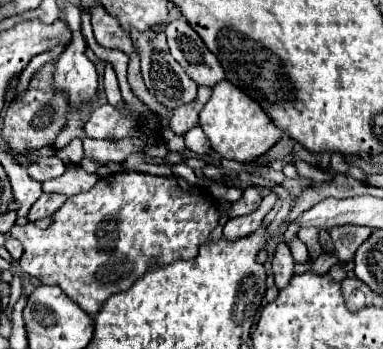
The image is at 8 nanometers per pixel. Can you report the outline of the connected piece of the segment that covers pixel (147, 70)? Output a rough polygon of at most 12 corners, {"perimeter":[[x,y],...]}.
{"perimeter":[[161,31],[137,35],[141,75],[159,103],[195,99],[197,83]]}

